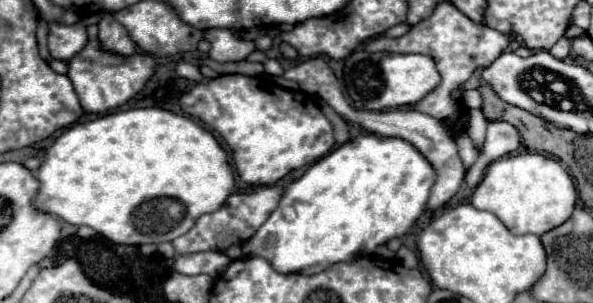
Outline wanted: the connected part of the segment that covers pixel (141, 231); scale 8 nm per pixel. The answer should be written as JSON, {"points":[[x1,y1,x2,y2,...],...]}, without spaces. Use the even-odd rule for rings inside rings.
{"points":[[159,107,129,109,129,111,109,113,109,115,103,115,103,117,95,119,95,121,77,123,77,125,69,127,47,149,45,159,43,159,41,167,37,169,37,181,39,181,39,191,37,191,35,199,33,199,33,207,37,207,39,211,55,215,55,217,63,219,69,225,75,225,75,227,87,225,87,227,95,229,99,235,103,235,107,241,119,243,119,245,145,245,145,243,159,245,159,243,165,243,165,241,173,241,173,239,181,237,183,233,187,233,193,227,193,223,197,221,197,217,217,211,233,191,233,175,231,175,231,167,227,165,227,153,221,149,217,139,207,129,197,125,193,119,189,119,185,115,165,111,165,109,159,109]]}

